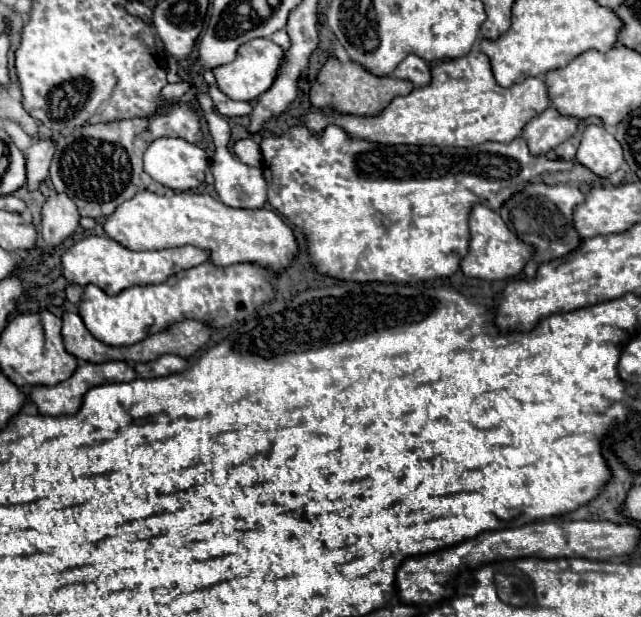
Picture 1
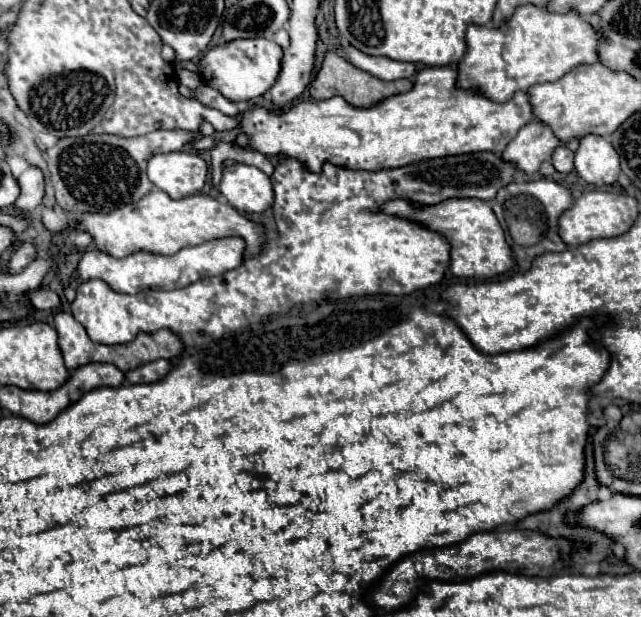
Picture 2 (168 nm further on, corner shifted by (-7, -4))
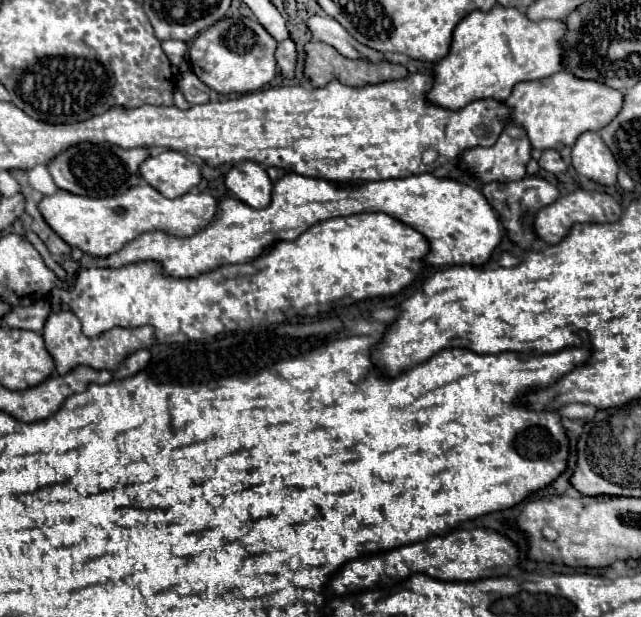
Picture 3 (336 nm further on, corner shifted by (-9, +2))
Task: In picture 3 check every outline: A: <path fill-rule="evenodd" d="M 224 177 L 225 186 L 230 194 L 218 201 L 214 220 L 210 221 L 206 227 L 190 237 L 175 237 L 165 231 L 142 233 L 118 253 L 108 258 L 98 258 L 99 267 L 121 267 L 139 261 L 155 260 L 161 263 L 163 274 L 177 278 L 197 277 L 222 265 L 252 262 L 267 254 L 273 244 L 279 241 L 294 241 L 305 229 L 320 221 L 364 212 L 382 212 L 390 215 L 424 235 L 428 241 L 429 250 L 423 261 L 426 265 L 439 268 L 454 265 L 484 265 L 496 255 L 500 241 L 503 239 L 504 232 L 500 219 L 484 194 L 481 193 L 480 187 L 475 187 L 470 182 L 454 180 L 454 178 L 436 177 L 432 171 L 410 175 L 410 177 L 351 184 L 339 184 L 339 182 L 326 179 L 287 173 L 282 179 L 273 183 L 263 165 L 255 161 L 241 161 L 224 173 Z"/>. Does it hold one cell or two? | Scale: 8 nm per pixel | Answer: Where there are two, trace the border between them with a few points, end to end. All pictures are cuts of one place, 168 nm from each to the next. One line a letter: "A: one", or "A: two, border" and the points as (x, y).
A: two, border (274, 183), (269, 203), (259, 208), (251, 206), (234, 195), (229, 194)

